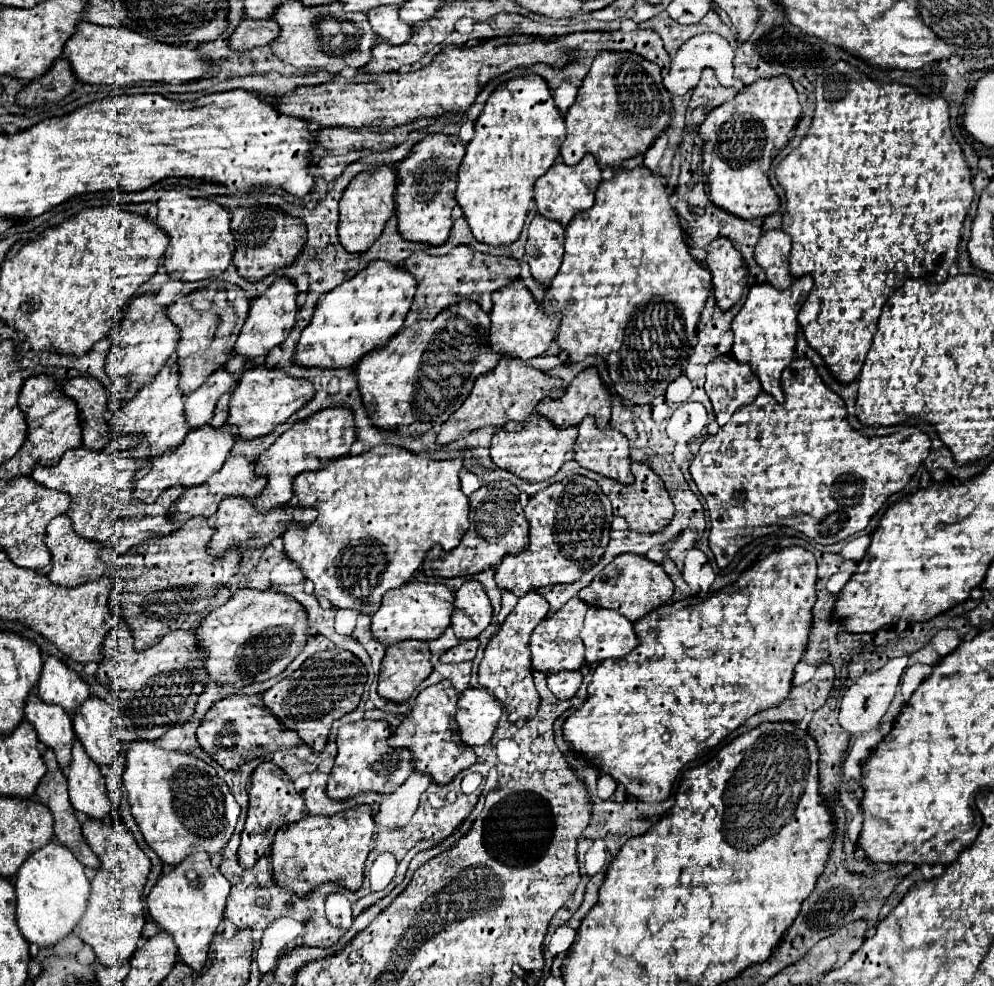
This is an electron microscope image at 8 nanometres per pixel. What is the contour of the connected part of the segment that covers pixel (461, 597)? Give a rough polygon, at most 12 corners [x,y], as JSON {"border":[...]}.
{"border":[[466,580],[454,594],[452,628],[476,638],[492,620],[486,590]]}

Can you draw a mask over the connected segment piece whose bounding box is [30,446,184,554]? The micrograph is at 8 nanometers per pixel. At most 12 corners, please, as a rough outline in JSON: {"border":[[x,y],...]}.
{"border":[[68,450],[36,482],[70,494],[78,536],[124,554],[180,528],[168,508],[134,500],[132,458]]}

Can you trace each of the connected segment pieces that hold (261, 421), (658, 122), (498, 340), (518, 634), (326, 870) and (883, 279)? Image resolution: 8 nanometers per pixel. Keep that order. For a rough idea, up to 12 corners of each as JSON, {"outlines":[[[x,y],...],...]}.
{"outlines":[[[248,368],[230,398],[242,438],[274,432],[314,396],[308,378]],[[600,52],[566,112],[564,164],[618,168],[668,128],[658,64]],[[522,278],[492,294],[490,344],[530,360],[562,312],[546,316]],[[538,590],[490,638],[478,682],[508,710],[532,718],[540,696],[528,642],[546,618]],[[368,804],[276,832],[274,880],[298,896],[358,890],[376,822]],[[838,60],[776,166],[798,320],[840,382],[944,280],[974,198],[948,102]]]}

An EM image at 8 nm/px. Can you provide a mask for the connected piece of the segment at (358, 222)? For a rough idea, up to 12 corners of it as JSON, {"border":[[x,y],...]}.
{"border":[[378,164],[340,198],[340,244],[364,252],[394,214],[396,170]]}

